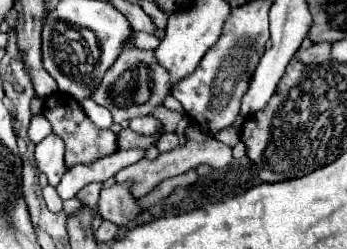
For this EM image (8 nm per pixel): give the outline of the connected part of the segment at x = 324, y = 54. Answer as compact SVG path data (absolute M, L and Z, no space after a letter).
M323 42L323 44L313 44L309 50L299 50L297 52L297 58L301 62L307 62L307 64L321 64L321 62L327 62L331 60L331 44L329 42Z

